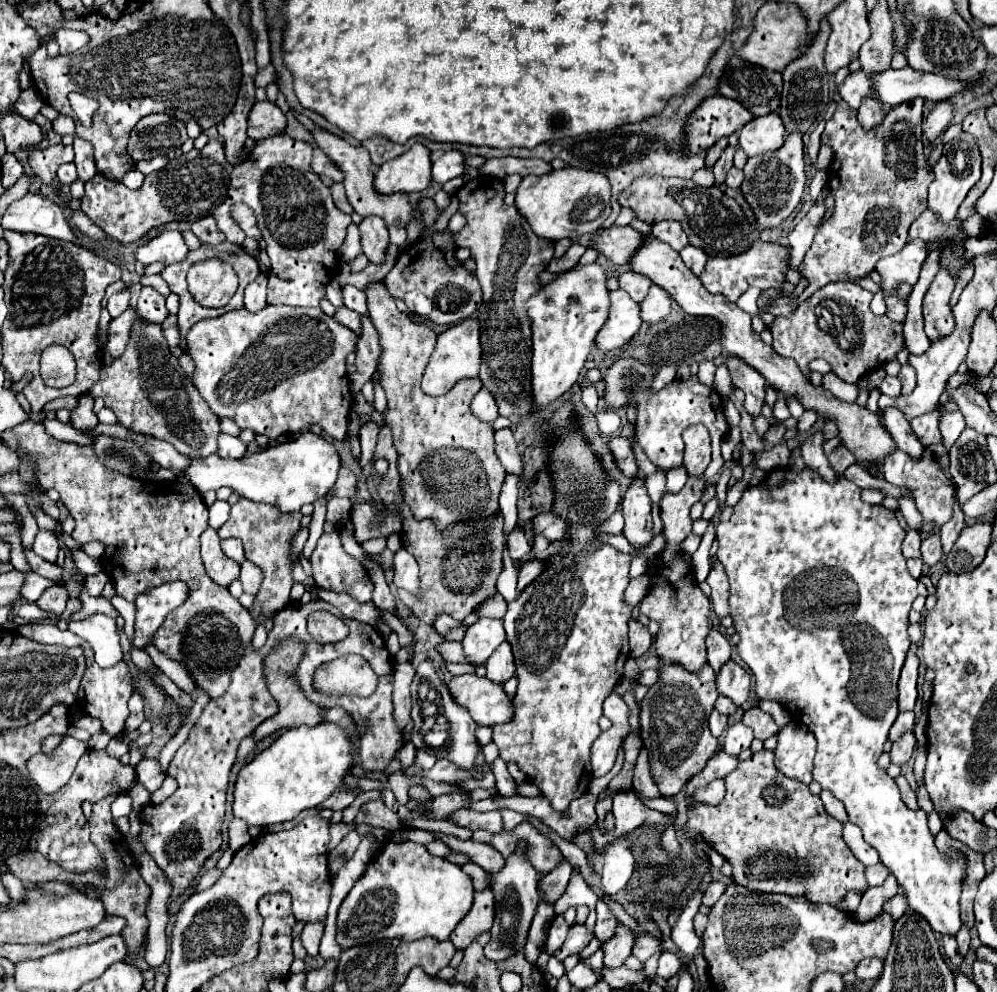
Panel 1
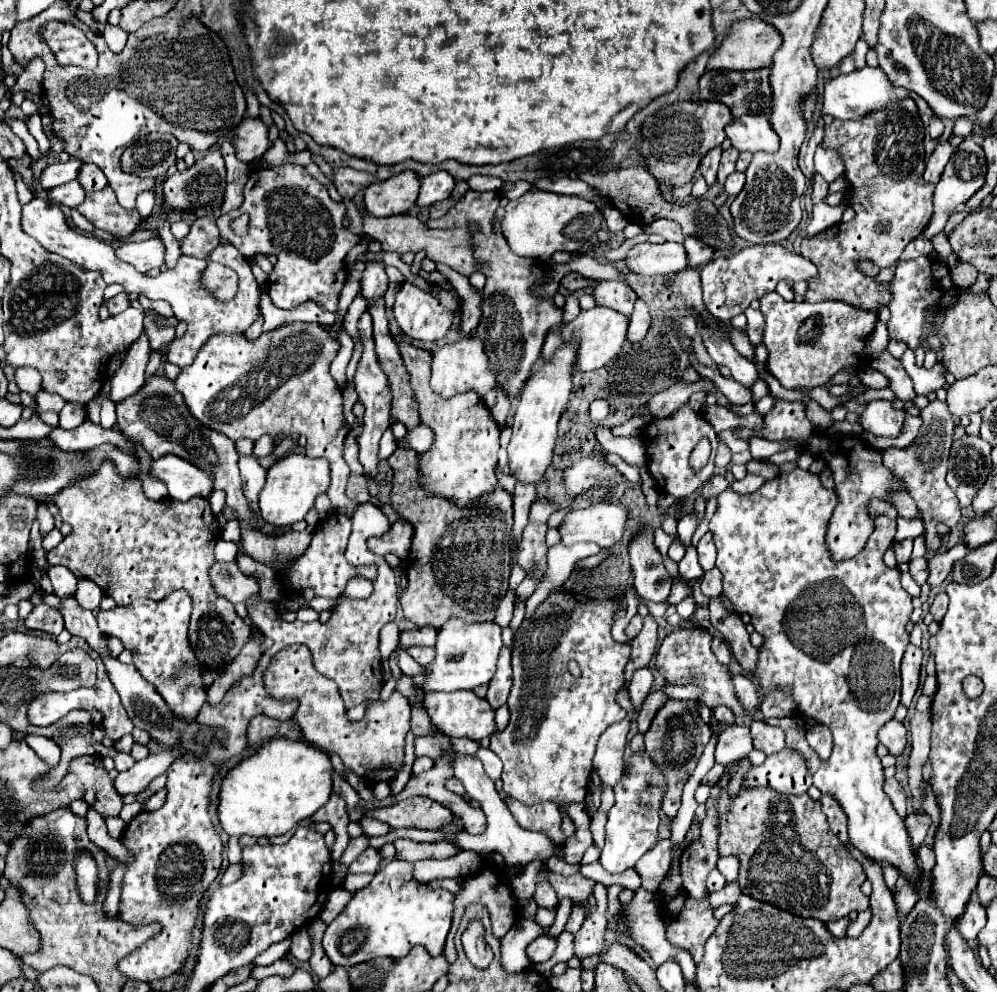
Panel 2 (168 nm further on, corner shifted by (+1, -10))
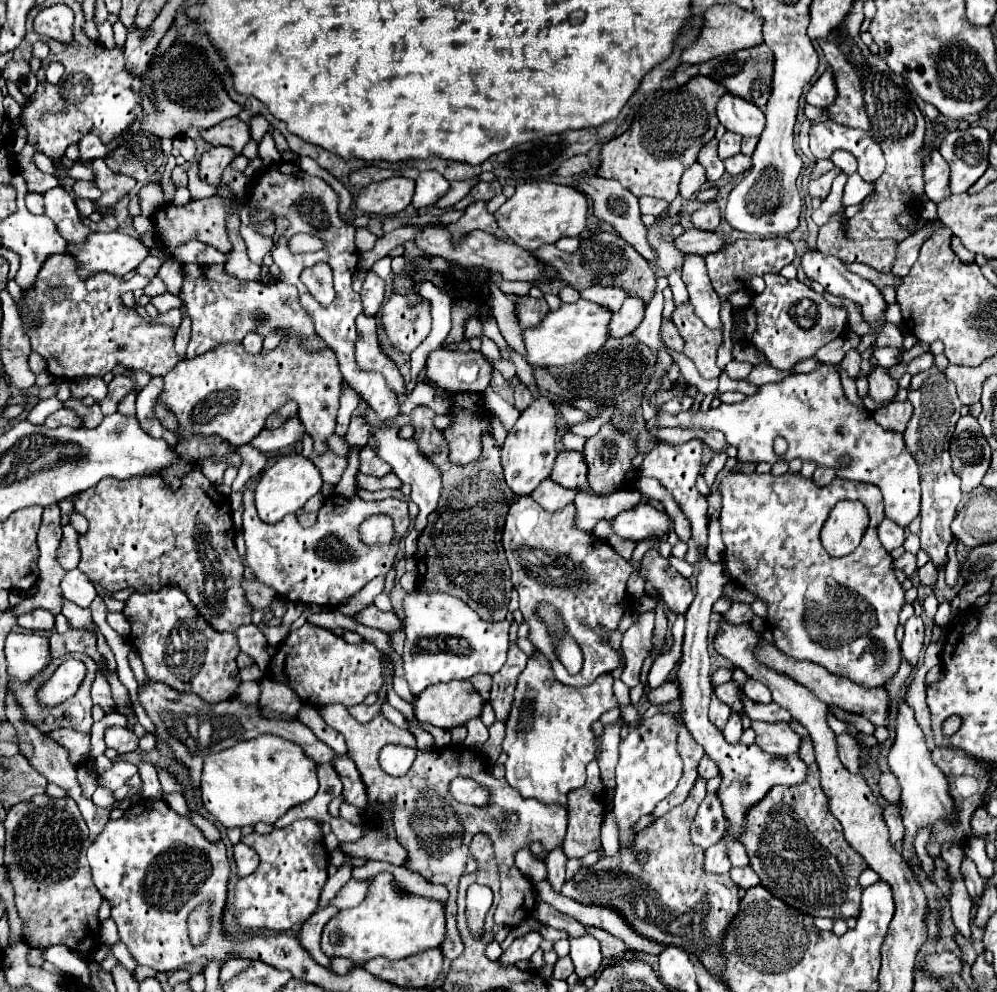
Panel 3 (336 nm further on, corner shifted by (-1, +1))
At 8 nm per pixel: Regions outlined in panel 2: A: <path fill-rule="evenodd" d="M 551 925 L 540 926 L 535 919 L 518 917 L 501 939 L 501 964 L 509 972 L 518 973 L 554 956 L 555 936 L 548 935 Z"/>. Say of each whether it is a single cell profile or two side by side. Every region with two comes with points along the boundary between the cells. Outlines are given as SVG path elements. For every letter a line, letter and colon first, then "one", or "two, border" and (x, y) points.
A: two, border (547, 933), (538, 935), (525, 949), (526, 956), (532, 965)

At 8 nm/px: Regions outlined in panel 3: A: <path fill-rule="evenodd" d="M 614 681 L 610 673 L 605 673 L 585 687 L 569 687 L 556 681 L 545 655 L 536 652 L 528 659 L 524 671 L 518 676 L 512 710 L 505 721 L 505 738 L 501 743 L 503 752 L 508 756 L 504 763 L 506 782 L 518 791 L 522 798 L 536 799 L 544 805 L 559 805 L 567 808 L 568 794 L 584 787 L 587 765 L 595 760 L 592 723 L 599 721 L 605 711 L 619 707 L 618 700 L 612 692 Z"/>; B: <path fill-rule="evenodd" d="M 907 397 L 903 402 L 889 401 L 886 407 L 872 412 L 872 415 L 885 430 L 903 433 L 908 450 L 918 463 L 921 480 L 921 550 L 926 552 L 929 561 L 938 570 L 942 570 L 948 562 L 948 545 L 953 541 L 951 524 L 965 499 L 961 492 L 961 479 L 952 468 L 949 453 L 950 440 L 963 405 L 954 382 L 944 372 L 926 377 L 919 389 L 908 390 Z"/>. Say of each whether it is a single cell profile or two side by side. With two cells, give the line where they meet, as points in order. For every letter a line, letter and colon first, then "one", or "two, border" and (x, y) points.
A: one
B: two, border (907, 399), (912, 405), (913, 410), (903, 434)

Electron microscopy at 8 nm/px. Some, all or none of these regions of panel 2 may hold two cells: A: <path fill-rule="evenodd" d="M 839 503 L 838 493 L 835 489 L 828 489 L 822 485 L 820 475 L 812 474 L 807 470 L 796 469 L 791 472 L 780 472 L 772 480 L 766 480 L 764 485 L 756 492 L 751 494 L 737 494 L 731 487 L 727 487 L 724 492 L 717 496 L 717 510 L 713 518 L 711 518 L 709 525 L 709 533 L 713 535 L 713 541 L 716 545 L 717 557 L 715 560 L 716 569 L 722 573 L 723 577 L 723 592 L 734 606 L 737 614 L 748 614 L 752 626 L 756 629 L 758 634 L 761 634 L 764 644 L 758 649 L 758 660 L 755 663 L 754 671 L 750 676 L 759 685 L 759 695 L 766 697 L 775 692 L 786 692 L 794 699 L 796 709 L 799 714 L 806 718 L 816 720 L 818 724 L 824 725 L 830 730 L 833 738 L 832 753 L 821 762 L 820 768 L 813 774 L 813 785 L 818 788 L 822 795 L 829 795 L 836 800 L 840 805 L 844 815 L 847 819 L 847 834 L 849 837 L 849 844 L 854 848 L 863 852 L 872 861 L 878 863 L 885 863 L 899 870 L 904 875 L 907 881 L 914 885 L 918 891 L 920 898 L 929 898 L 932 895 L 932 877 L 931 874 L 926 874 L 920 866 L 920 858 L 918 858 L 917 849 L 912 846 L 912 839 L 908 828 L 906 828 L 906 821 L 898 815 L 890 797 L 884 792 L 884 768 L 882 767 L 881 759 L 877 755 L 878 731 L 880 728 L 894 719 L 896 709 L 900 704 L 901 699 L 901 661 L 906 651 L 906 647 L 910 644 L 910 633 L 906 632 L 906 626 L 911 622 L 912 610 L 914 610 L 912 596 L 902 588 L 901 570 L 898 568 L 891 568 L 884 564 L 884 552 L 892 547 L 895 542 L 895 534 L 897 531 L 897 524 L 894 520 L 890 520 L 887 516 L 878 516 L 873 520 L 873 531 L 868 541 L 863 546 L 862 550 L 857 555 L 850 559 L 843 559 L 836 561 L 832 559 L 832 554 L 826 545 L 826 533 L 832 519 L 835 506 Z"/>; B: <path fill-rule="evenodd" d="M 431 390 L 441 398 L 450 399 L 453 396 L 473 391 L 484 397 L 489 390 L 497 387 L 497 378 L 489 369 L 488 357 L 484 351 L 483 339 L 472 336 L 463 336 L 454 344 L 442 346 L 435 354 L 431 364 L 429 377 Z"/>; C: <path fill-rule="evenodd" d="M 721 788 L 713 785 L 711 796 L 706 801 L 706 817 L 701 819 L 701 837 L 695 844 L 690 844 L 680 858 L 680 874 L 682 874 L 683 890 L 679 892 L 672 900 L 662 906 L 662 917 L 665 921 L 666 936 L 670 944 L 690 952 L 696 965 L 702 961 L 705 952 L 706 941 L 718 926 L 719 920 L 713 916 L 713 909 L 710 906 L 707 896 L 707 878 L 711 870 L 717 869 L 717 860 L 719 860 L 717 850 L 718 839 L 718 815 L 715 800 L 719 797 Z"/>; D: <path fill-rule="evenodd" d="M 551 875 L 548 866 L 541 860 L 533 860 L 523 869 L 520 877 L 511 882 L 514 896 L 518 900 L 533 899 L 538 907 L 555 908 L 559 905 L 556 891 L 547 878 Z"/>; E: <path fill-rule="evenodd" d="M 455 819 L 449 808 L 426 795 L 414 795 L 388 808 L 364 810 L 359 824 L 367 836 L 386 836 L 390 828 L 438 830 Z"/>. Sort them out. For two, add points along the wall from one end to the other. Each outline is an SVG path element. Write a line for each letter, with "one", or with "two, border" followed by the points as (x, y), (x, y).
A: one
B: one
C: two, border (682, 890), (696, 900), (706, 897)
D: two, border (542, 862), (536, 875), (533, 896)
E: two, border (361, 817), (374, 817), (391, 827)

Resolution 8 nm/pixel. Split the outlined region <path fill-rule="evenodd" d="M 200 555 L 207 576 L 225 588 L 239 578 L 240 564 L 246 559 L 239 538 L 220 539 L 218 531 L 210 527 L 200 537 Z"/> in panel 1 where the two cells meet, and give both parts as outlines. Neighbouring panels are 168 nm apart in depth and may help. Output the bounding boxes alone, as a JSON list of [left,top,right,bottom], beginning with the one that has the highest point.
[[200,527,240,588],[220,537,245,564]]

